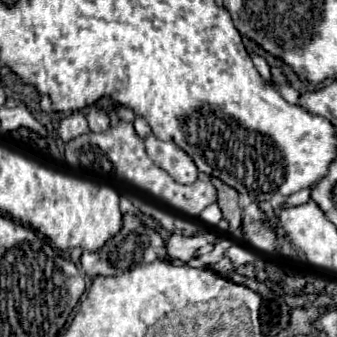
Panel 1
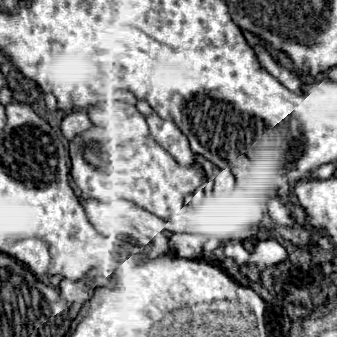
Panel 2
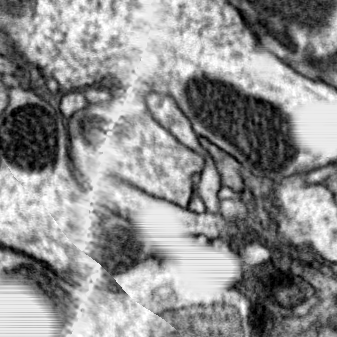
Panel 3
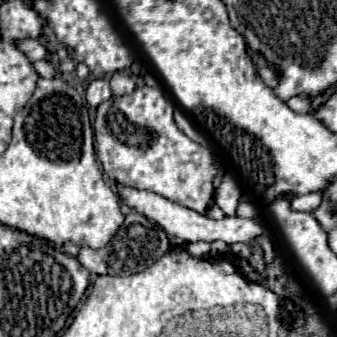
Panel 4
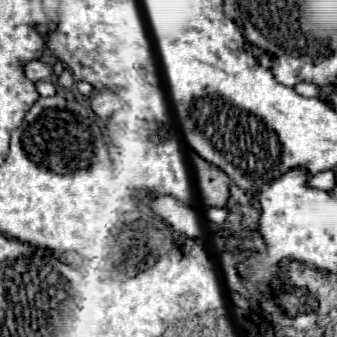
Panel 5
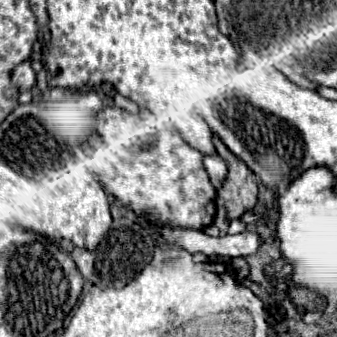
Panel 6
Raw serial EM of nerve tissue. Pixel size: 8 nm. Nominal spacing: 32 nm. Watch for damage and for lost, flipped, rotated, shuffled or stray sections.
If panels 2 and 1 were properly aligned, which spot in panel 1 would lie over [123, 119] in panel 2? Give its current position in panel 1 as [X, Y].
[122, 140]

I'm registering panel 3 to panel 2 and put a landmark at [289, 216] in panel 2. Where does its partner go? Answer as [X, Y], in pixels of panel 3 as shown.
[273, 220]

